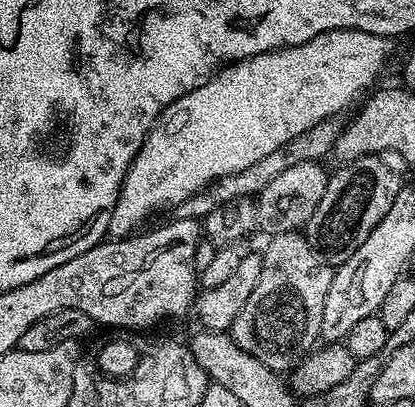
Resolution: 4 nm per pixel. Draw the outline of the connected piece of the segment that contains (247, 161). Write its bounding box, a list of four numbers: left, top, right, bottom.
[108,31,393,239]

